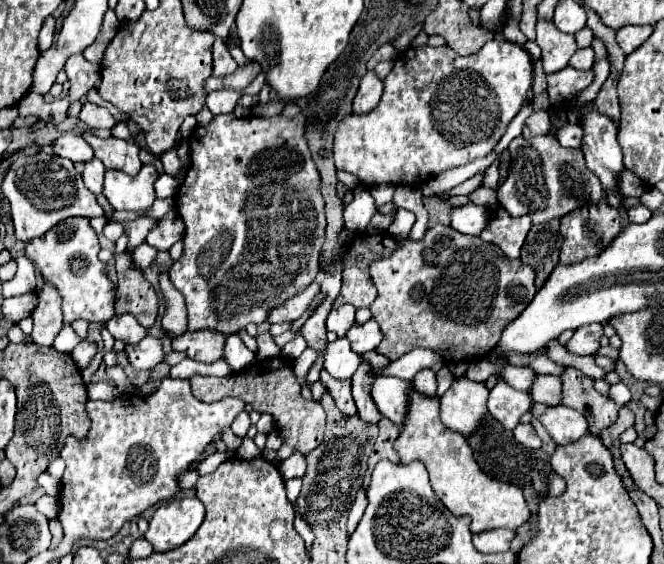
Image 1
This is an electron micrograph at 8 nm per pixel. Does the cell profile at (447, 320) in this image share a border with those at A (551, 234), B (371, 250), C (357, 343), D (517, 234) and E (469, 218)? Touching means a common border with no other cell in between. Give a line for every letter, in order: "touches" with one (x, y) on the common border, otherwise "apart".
A: touches (532, 270)
B: touches (371, 276)
C: touches (380, 331)
D: touches (498, 247)
E: touches (463, 233)

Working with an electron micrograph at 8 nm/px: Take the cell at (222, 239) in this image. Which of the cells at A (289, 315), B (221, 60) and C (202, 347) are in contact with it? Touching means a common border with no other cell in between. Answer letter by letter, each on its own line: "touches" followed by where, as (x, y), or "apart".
A: touches (288, 299)
B: apart
C: touches (208, 330)

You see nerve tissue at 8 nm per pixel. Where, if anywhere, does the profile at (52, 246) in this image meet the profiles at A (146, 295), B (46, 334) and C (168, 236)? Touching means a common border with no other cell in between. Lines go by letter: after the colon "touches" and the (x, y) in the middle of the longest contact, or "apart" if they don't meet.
A: touches (114, 301)
B: touches (60, 298)
C: apart

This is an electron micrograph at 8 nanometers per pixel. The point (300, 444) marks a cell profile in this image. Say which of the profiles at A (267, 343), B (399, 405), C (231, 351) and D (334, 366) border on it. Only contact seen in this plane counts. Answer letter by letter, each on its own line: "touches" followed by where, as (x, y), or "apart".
A: touches (267, 358)
B: apart
C: touches (245, 368)
D: apart

